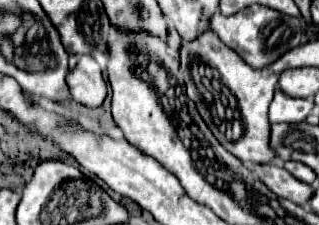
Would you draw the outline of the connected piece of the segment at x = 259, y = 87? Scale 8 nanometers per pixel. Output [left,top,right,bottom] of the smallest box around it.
[181,30,279,164]

